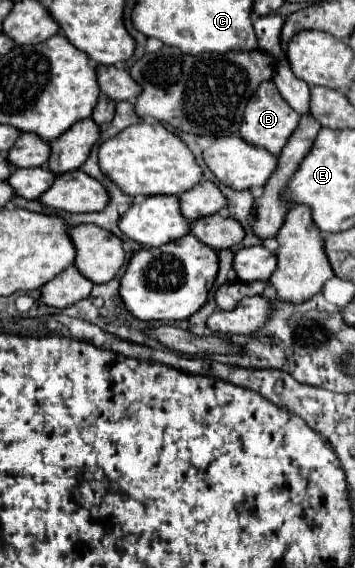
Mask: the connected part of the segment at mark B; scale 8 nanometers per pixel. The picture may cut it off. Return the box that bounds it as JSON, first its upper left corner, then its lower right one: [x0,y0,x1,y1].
[240,81,300,155]

